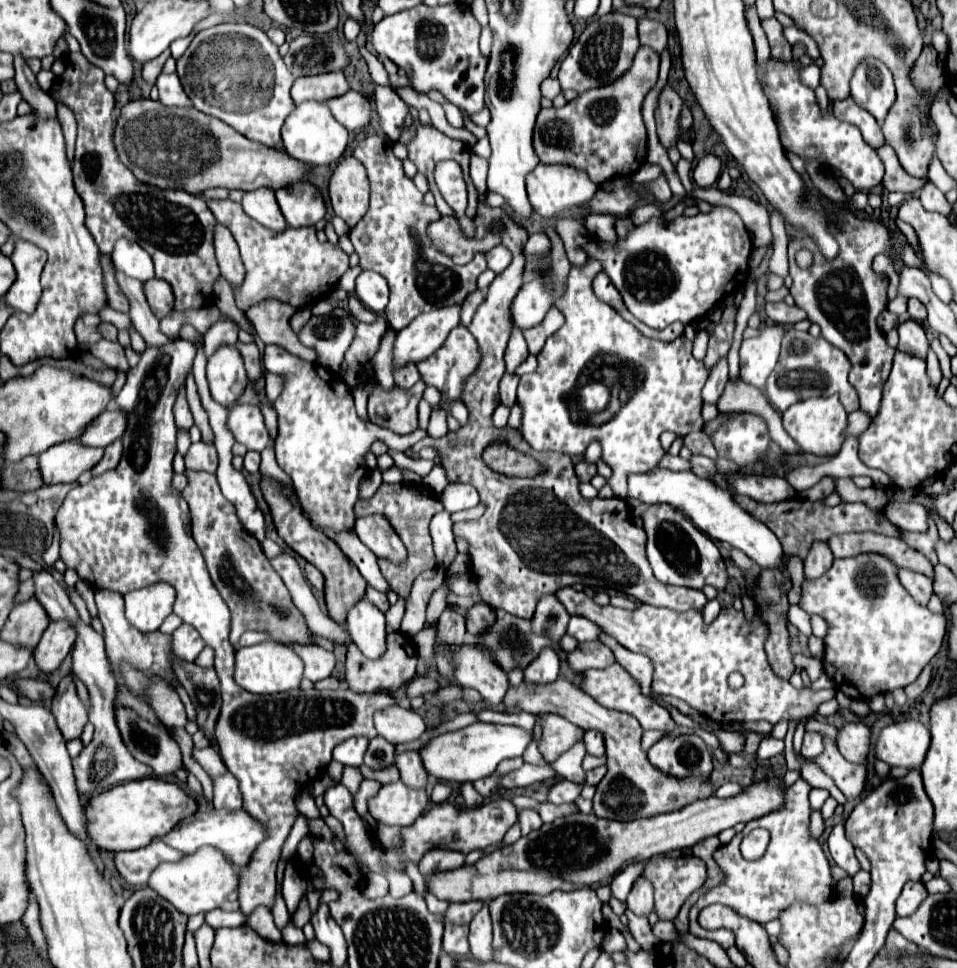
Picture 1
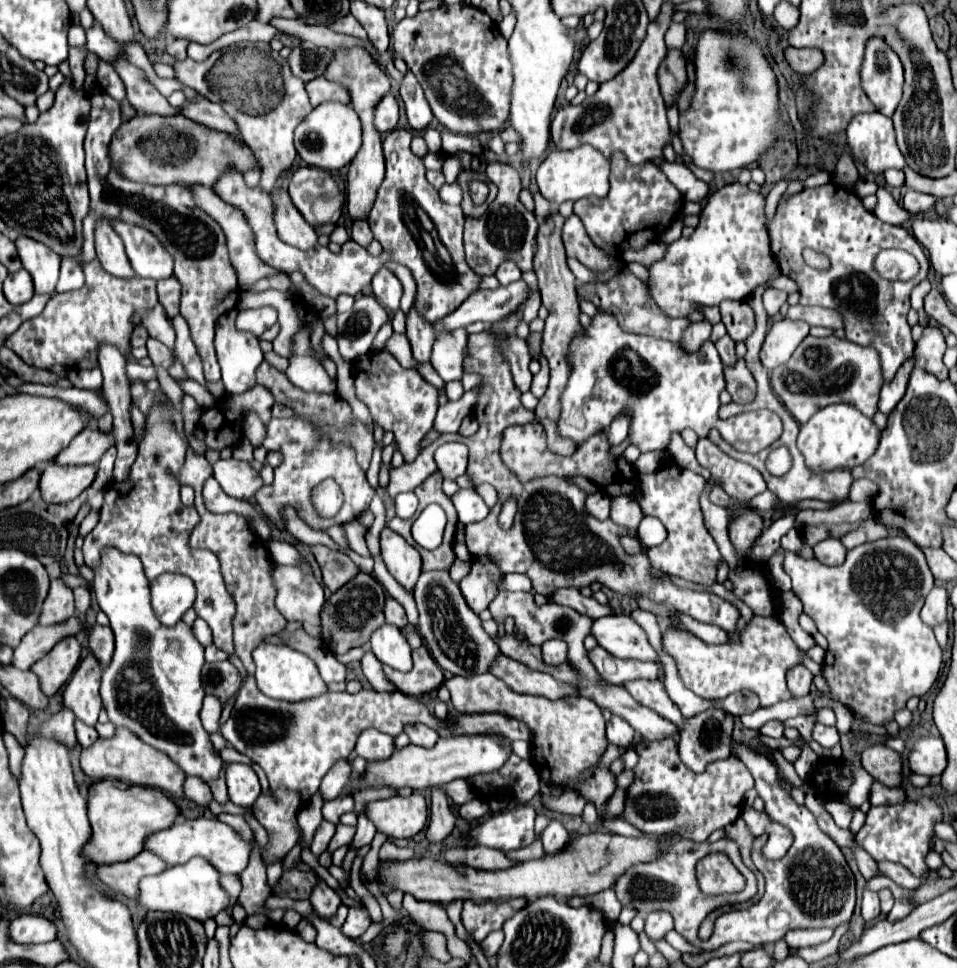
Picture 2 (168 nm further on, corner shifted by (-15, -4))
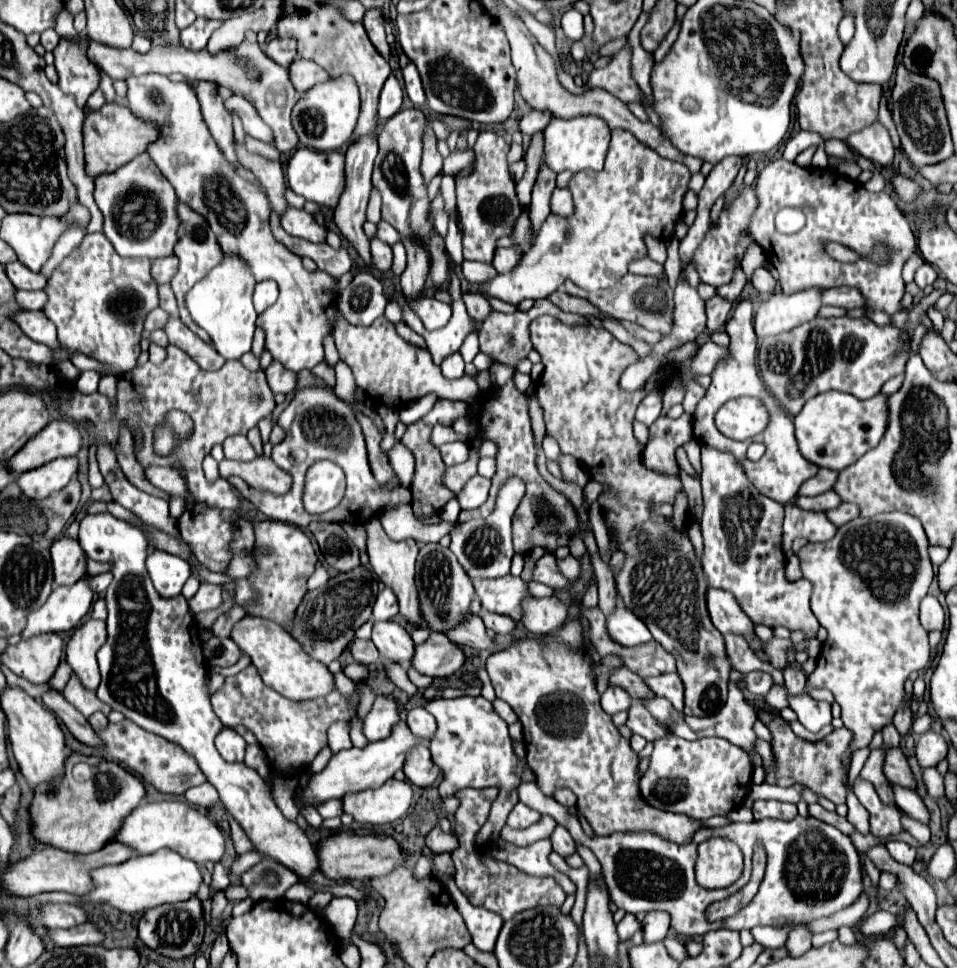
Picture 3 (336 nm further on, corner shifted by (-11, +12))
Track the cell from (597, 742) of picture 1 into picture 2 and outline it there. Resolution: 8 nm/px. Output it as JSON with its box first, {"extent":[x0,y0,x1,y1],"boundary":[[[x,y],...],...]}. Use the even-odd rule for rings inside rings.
{"extent":[607,716,635,748],"boundary":[[[611,716],[611,720],[607,722],[607,740],[611,744],[619,744],[629,748],[631,740],[635,738],[635,730],[619,716]]]}

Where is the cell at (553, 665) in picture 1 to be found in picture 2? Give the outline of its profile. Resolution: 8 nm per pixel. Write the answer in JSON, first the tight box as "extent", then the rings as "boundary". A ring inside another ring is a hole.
{"extent":[541,638,567,666],"boundary":[[[557,638],[547,640],[547,642],[541,646],[541,650],[543,650],[543,660],[545,660],[547,664],[557,666],[557,664],[561,664],[563,660],[567,660],[567,644],[565,644],[563,640],[557,640]]]}

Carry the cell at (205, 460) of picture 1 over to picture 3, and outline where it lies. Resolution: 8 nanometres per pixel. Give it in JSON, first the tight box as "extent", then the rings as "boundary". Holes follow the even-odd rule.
{"extent":[219,456,291,494],"boundary":[[[259,456],[251,462],[239,462],[239,460],[221,460],[219,462],[219,474],[223,478],[239,476],[249,486],[259,490],[273,490],[275,494],[283,494],[291,488],[291,476],[277,468],[271,458]]]}

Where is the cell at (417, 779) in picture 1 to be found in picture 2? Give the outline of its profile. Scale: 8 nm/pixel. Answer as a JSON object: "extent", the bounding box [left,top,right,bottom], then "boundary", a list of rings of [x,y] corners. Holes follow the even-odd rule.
{"extent":[427,790,455,844],"boundary":[[[431,790],[431,820],[427,826],[429,844],[441,844],[455,828],[455,816],[447,806],[447,796],[439,790]]]}

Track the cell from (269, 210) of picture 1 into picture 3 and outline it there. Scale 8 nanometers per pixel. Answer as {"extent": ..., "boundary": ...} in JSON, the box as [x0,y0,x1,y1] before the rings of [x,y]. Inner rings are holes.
{"extent":[281,206,325,242],"boundary":[[[289,206],[281,216],[281,226],[297,238],[305,238],[309,242],[323,242],[325,240],[325,228],[315,222],[315,218],[305,212]]]}

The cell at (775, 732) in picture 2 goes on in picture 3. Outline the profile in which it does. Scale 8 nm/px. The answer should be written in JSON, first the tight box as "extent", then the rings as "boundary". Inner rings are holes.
{"extent":[765,686,787,712],"boundary":[[[773,686],[769,690],[769,694],[765,696],[765,704],[771,712],[781,712],[783,708],[787,708],[787,698],[785,698],[785,692],[779,688],[779,686]]]}

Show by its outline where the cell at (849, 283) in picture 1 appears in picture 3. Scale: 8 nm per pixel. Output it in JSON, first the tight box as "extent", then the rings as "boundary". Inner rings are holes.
{"extent":[749,158,917,326],"boundary":[[[777,158],[763,168],[763,172],[755,180],[755,190],[757,190],[757,198],[759,198],[759,208],[757,208],[755,216],[751,218],[751,228],[749,230],[755,236],[757,244],[765,250],[765,256],[769,258],[769,262],[777,268],[779,284],[781,284],[785,294],[799,292],[799,290],[805,290],[805,288],[855,286],[865,298],[863,308],[867,310],[869,318],[877,326],[891,326],[893,324],[891,316],[905,310],[901,306],[901,298],[905,294],[905,284],[903,284],[903,278],[901,278],[901,270],[903,270],[903,264],[911,258],[911,254],[917,252],[917,242],[915,242],[913,230],[911,230],[905,214],[897,208],[895,200],[887,192],[871,194],[869,190],[863,188],[863,184],[859,184],[857,180],[847,178],[845,174],[841,174],[837,170],[831,170],[831,168],[821,170],[821,168],[813,168],[813,166],[801,168],[795,162],[787,162],[783,158]],[[787,206],[803,210],[803,214],[807,218],[807,224],[803,226],[803,230],[797,232],[797,234],[791,234],[791,236],[781,234],[775,228],[775,214],[781,208],[787,208]],[[827,242],[837,242],[837,244],[843,244],[843,246],[855,250],[859,254],[859,260],[853,262],[853,264],[843,264],[843,262],[833,260],[831,256],[827,256],[827,250],[825,250]],[[877,242],[885,242],[895,252],[887,266],[875,266],[867,260],[867,254],[871,252],[871,248]]]}

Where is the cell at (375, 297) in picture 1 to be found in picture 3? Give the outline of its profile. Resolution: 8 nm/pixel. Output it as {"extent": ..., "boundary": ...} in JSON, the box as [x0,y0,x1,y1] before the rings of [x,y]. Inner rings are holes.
{"extent":[371,238,393,274],"boundary":[[[373,238],[371,240],[371,264],[379,274],[387,274],[393,264],[393,252],[391,246]]]}

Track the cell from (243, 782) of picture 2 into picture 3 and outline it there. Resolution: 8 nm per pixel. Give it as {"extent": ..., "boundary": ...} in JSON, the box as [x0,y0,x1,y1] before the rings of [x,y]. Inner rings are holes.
{"extent":[215,728,247,762],"boundary":[[[223,728],[221,734],[215,738],[215,746],[217,746],[217,752],[223,756],[223,760],[227,762],[245,760],[247,742],[237,732],[233,732],[233,728]]]}

